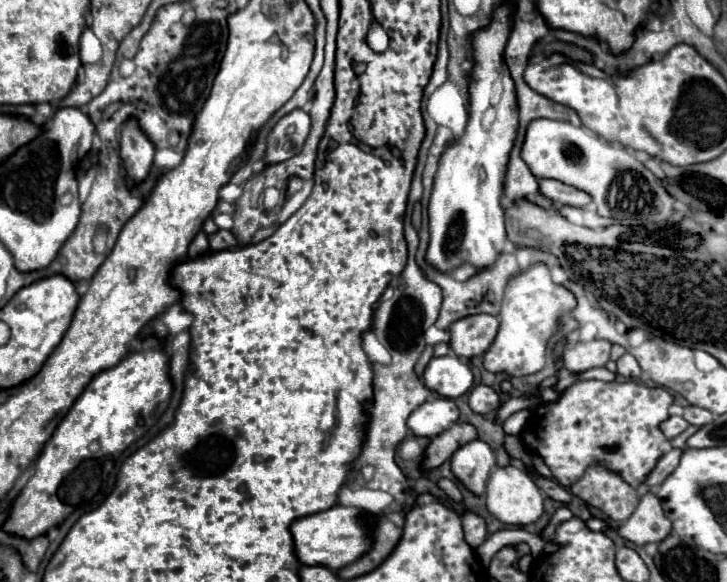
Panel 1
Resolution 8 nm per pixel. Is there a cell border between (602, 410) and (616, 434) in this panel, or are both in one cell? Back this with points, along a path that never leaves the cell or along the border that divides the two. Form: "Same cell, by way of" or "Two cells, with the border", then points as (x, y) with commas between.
Same cell, by way of (612, 427)

